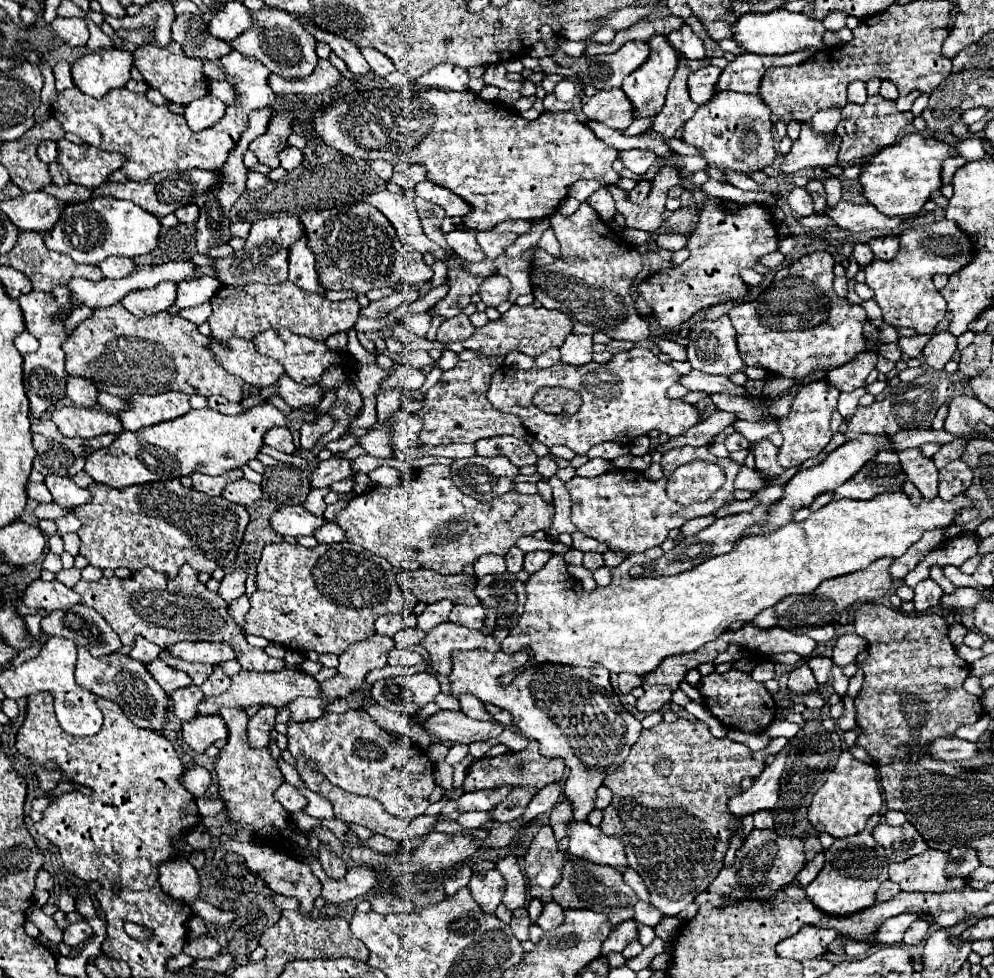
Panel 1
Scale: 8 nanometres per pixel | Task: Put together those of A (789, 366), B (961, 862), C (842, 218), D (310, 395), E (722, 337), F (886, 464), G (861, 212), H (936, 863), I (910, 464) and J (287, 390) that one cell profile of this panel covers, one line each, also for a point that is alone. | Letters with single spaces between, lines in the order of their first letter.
A
B
C G
D J
E
F
H
I

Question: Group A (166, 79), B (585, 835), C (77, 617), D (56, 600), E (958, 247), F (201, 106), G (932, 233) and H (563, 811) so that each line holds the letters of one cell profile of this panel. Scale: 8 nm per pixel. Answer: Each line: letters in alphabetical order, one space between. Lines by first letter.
A
B
C
D
E G
F
H

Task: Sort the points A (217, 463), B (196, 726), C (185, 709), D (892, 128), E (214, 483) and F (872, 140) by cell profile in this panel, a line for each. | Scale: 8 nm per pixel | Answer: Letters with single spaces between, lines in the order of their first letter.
A
B
C
D F
E

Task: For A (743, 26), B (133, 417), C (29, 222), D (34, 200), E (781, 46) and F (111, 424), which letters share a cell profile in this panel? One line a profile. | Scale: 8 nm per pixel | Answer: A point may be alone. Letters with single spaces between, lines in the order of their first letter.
A E
B
C D
F

